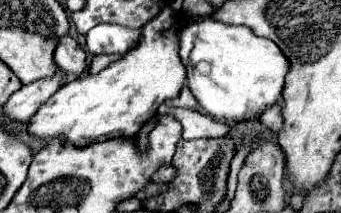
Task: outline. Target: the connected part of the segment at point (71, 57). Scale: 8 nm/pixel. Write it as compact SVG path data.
M70 34L60 38L54 50L54 62L66 74L82 74L86 70L86 54Z

